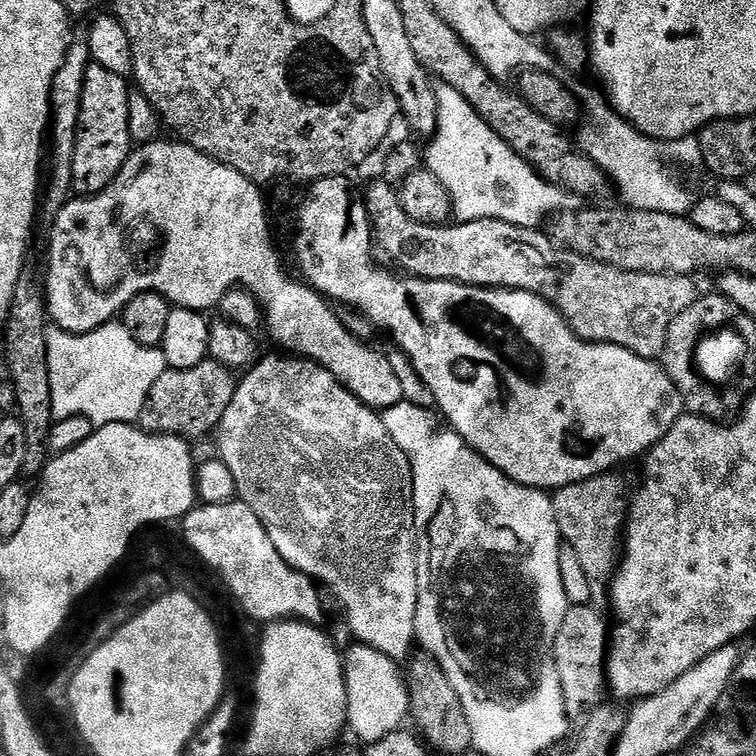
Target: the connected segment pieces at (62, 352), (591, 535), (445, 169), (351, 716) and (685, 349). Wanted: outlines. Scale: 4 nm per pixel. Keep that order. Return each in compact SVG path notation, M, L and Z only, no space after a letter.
M122 322L104 324L98 330L81 336L55 326L49 327L46 350L50 366L53 417L56 420L69 420L81 416L93 426L131 424L139 421L142 410L148 404L148 395L154 382L158 382L158 378L162 378L162 374L169 369L163 351L139 344L134 334L130 334L130 330L126 330Z
M616 474L595 476L555 489L551 497L561 541L578 554L578 562L590 582L593 601L600 602L603 596L605 599L609 595L612 578L622 559L622 533L630 504L620 493L620 480Z
M472 128L472 140L460 140L460 144L456 144L452 136L460 136L460 132L436 130L433 144L426 148L426 167L452 195L457 221L464 216L479 216L481 220L501 220L514 226L539 229L544 219L547 221L577 207L578 200L573 193L544 179L494 129L484 132L484 128Z
M359 642L343 653L344 685L348 695L347 727L365 745L386 738L386 734L401 731L404 719L409 719L408 686L399 663L378 650Z
M713 294L713 296L701 295L694 302L694 306L682 310L682 314L678 314L678 318L674 318L674 322L666 334L662 353L662 367L679 390L680 396L684 400L684 407L689 413L709 418L720 418L723 417L720 415L727 410L728 400L726 397L719 396L716 392L704 392L706 380L698 367L698 349L705 337L717 330L724 330L735 325L732 323L738 318L741 319L741 316L739 306L730 302L730 298Z

